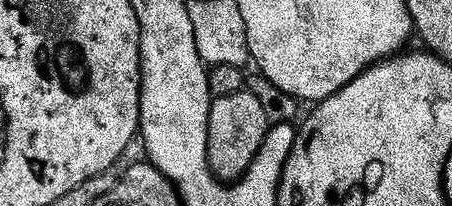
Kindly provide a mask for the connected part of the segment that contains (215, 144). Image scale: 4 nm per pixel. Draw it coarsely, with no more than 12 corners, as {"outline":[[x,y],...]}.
{"outline":[[250,91],[209,104],[207,157],[232,185],[270,125]]}

